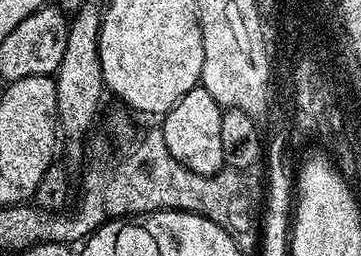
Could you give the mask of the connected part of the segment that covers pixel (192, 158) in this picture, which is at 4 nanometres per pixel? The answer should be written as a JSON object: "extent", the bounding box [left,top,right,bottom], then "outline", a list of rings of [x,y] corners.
{"extent":[162,86,225,176],"outline":[[[197,86],[191,88],[163,117],[162,131],[170,154],[174,154],[182,166],[194,170],[194,174],[213,176],[225,167],[221,111],[220,103],[205,88]]]}

